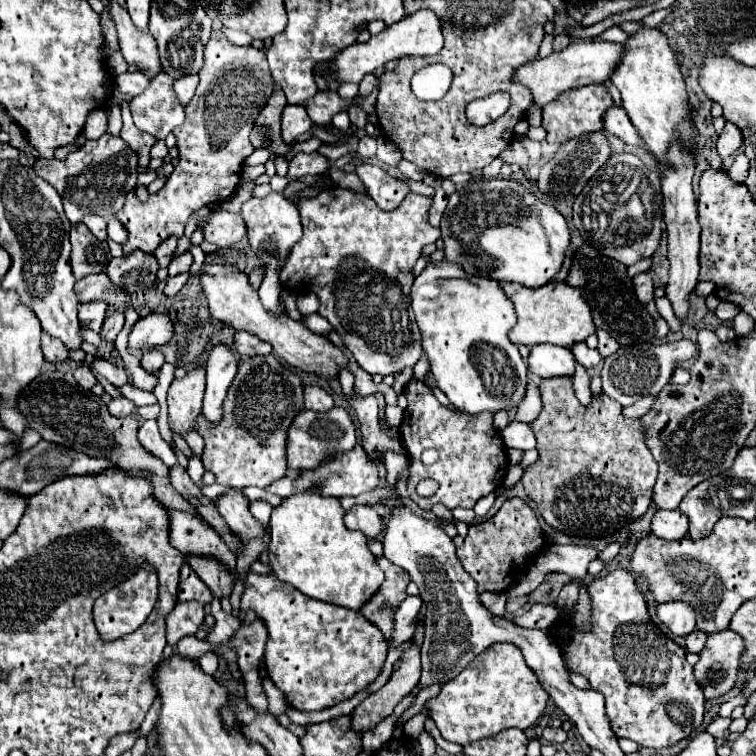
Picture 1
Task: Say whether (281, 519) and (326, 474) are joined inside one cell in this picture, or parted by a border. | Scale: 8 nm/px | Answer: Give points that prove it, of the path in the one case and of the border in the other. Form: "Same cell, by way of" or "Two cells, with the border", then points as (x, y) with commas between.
Two cells, with the border (284, 498), (289, 498), (292, 494), (302, 493), (304, 490), (309, 490), (315, 485), (319, 486), (320, 492), (323, 495), (338, 498)

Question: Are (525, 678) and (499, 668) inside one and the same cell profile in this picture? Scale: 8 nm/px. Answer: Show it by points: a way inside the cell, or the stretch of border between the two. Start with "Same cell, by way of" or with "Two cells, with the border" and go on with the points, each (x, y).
Same cell, by way of (525, 676), (499, 677)

